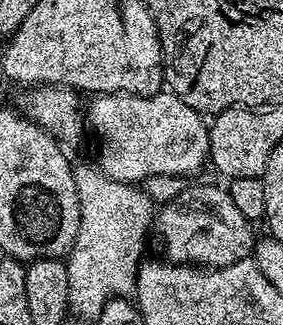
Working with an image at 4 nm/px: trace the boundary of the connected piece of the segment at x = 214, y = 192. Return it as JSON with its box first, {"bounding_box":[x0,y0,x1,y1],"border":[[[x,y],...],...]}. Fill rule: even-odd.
{"bounding_box":[157,183,257,269],"border":[[[211,183],[200,187],[187,185],[175,200],[162,204],[157,215],[157,229],[158,225],[160,237],[167,242],[166,258],[180,265],[202,265],[207,269],[233,265],[248,258],[257,242],[256,224],[233,205],[230,190]]]}

